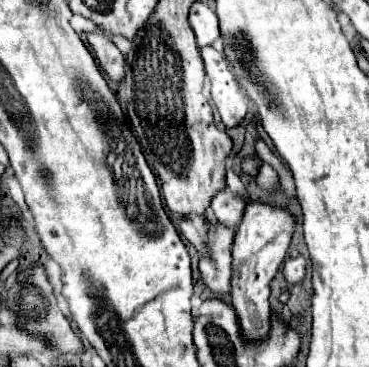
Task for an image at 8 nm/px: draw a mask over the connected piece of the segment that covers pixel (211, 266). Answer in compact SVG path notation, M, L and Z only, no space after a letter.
M211 221L207 225L207 247L211 253L211 259L199 261L199 271L205 281L205 285L217 295L229 293L229 275L231 275L231 245L235 237L235 229L223 227L217 221Z

